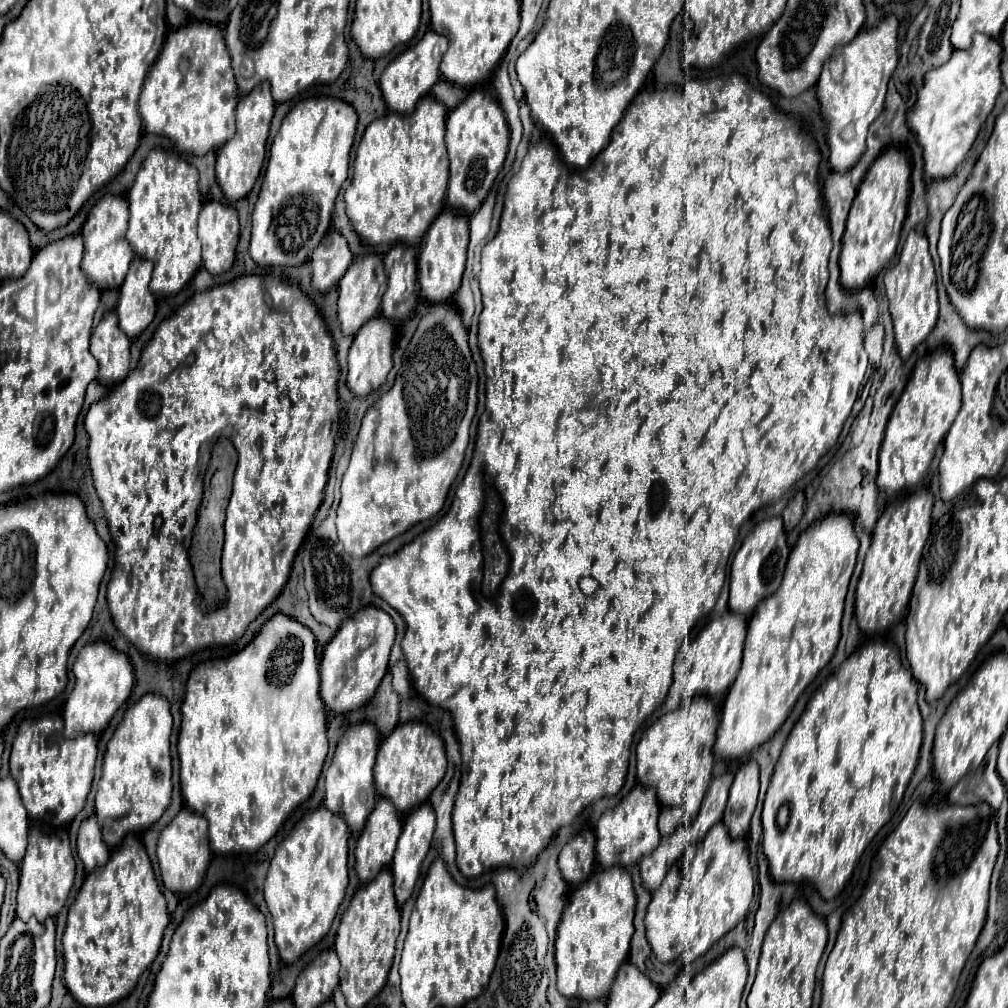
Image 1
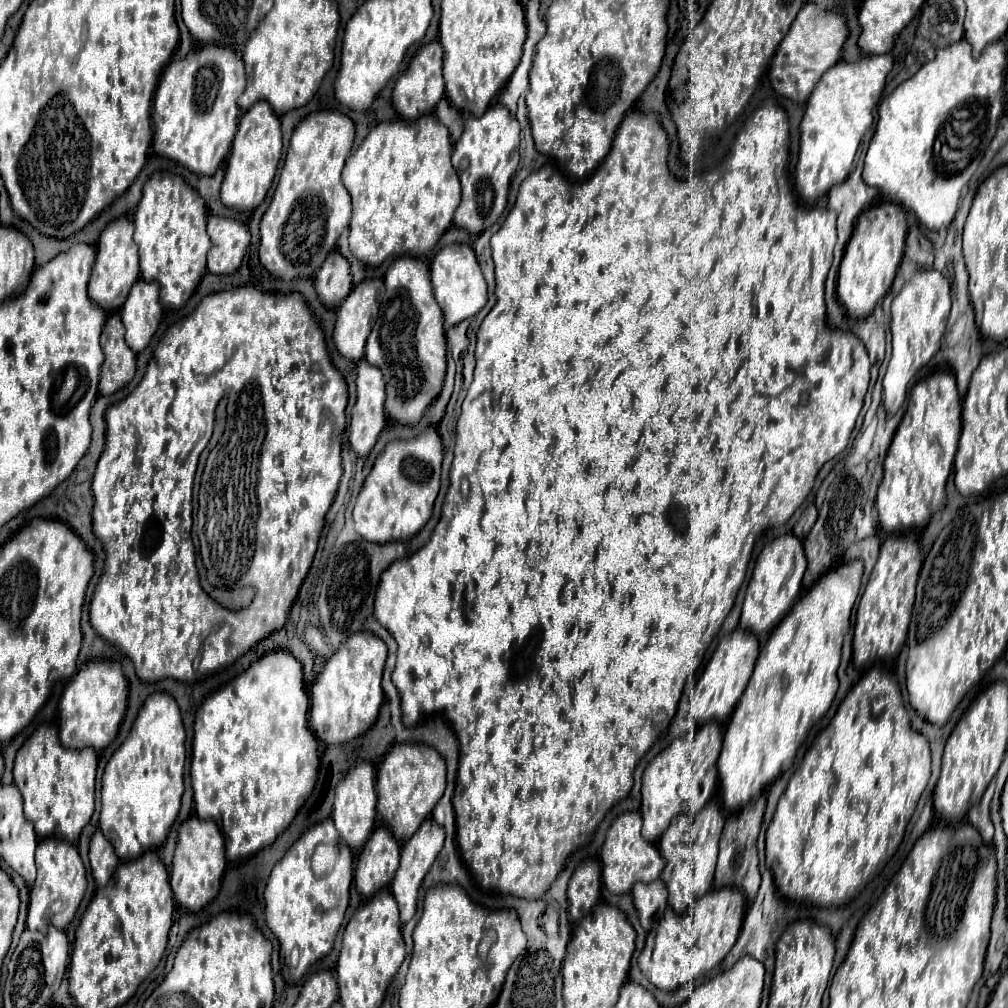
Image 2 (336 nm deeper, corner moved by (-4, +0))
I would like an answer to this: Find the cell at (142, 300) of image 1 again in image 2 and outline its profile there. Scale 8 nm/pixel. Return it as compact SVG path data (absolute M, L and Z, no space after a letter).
M138 279L132 285L130 295L120 311L126 327L128 345L134 353L140 353L158 329L162 317L162 305L158 301L158 293L160 285L156 285L156 281Z

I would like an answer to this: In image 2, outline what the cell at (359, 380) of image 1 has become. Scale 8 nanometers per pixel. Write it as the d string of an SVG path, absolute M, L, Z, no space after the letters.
M364 357L358 361L356 377L356 403L350 421L350 445L358 455L368 455L374 447L378 433L386 425L386 385L384 375L376 365L368 365Z

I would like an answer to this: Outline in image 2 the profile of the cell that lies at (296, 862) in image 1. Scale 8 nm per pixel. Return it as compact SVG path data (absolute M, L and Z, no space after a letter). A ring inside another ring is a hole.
M326 819L310 827L306 833L302 833L300 839L274 865L264 891L266 923L280 941L280 953L284 965L288 965L294 947L300 951L298 965L288 969L288 983L296 983L304 975L308 965L322 959L332 949L336 933L344 921L344 911L348 907L350 883L352 883L352 851L348 849L348 845L344 845L344 841L340 841L340 835L336 833L332 819ZM318 843L328 843L338 849L336 865L324 877L316 877L310 869L312 853Z

